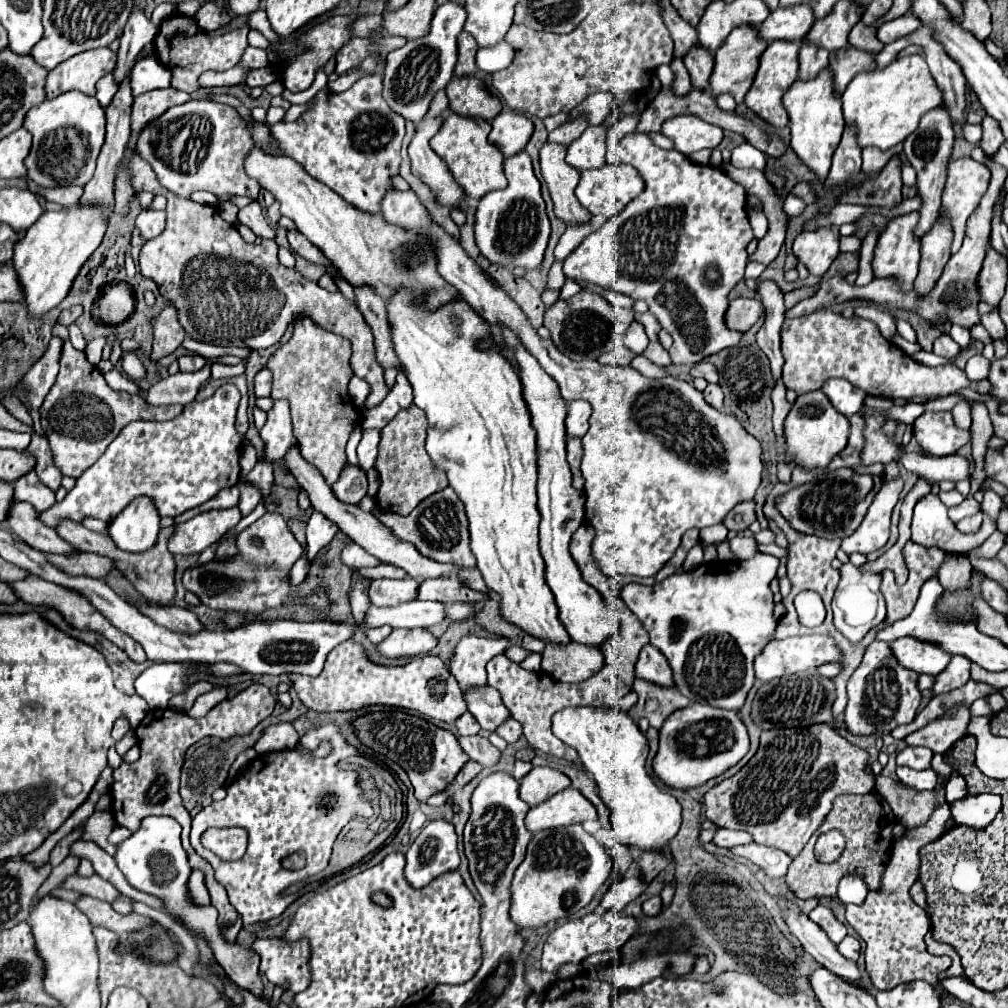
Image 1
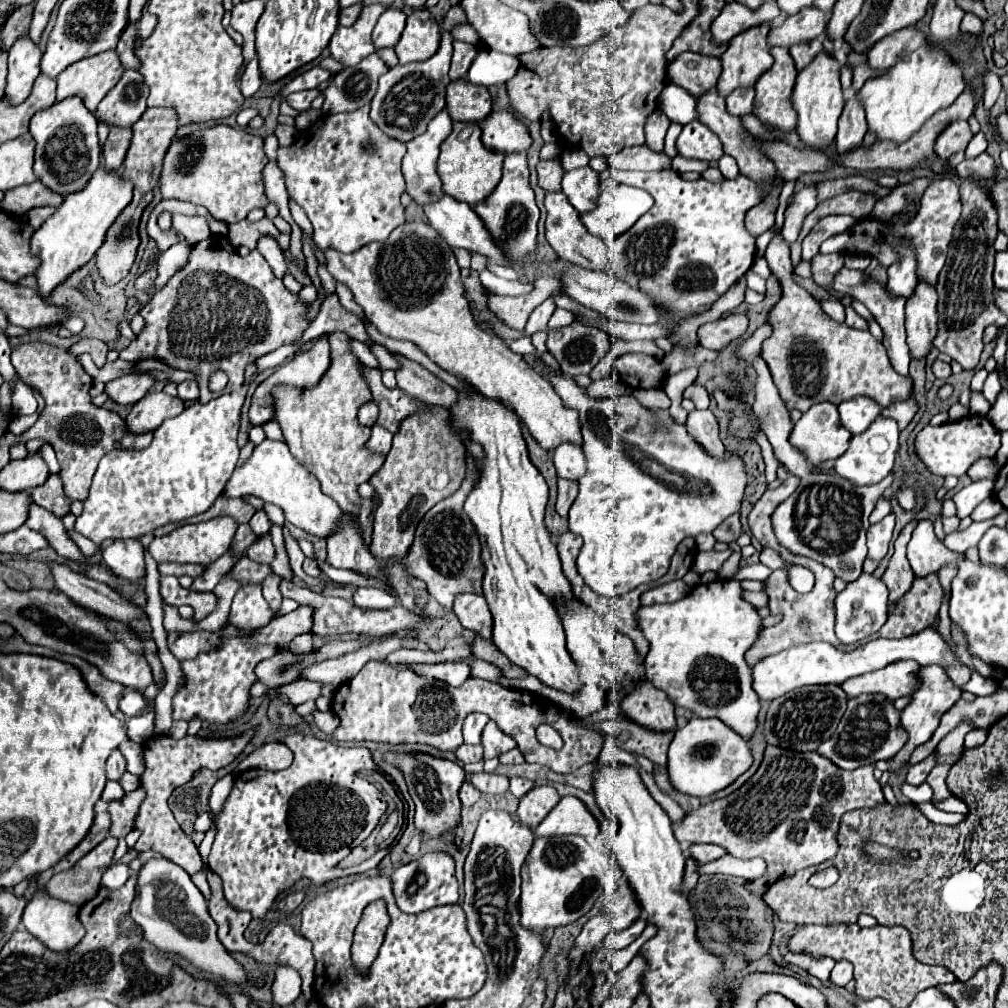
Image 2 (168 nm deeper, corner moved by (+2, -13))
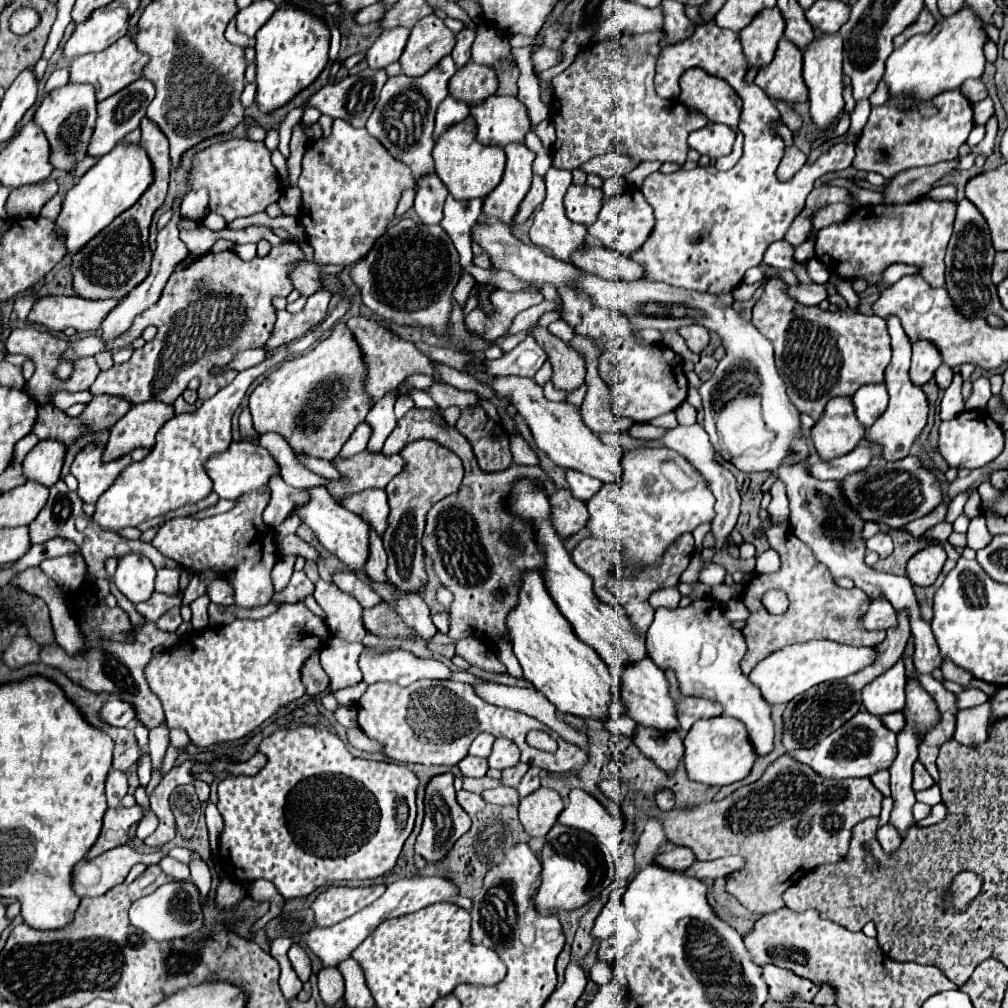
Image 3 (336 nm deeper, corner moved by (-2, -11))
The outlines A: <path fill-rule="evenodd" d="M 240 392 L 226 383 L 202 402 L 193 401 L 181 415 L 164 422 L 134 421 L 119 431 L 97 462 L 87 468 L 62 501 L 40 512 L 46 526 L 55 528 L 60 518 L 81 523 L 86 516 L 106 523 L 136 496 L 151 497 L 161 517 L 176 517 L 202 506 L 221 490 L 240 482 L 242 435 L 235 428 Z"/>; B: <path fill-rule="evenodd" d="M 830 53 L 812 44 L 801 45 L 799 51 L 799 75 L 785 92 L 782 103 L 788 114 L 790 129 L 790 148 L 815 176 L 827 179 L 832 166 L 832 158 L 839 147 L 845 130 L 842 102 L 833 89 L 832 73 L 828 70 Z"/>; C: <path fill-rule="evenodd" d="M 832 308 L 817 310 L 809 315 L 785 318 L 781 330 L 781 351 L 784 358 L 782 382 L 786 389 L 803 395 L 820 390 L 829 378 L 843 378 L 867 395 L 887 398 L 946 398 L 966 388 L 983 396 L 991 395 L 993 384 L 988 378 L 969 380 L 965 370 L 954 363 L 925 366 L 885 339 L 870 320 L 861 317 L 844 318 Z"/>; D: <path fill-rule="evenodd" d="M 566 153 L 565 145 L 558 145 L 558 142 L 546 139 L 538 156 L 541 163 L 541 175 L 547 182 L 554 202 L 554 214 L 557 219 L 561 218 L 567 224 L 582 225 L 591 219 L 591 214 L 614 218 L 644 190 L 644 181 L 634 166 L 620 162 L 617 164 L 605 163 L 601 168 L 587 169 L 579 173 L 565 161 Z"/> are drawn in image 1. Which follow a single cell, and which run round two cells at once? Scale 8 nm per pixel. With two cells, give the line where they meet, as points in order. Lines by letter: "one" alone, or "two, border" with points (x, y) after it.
A: one
B: two, border (827, 69), (823, 69), (811, 80), (797, 79)
C: one
D: two, border (580, 173), (574, 195), (591, 213)

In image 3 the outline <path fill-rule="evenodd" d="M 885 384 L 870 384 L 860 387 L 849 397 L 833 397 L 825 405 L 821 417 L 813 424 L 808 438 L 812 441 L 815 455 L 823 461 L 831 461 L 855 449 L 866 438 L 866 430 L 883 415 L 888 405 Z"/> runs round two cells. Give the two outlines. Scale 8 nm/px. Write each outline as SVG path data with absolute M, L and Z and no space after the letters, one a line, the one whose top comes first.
M870 384L857 389L851 399L856 420L869 430L887 409L889 396L885 384Z
M833 397L825 405L821 417L813 424L807 434L814 446L815 455L823 461L831 461L855 449L859 442L866 438L866 430L856 420L855 409L852 408L852 399L849 397Z

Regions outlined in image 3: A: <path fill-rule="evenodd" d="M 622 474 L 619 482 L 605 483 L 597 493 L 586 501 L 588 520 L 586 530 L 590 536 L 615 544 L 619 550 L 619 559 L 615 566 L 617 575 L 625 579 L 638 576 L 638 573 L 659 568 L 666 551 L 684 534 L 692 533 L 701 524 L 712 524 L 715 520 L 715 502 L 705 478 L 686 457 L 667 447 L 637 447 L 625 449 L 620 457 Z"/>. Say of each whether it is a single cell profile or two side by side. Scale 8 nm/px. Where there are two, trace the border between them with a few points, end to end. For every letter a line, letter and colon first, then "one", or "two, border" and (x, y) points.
A: one

